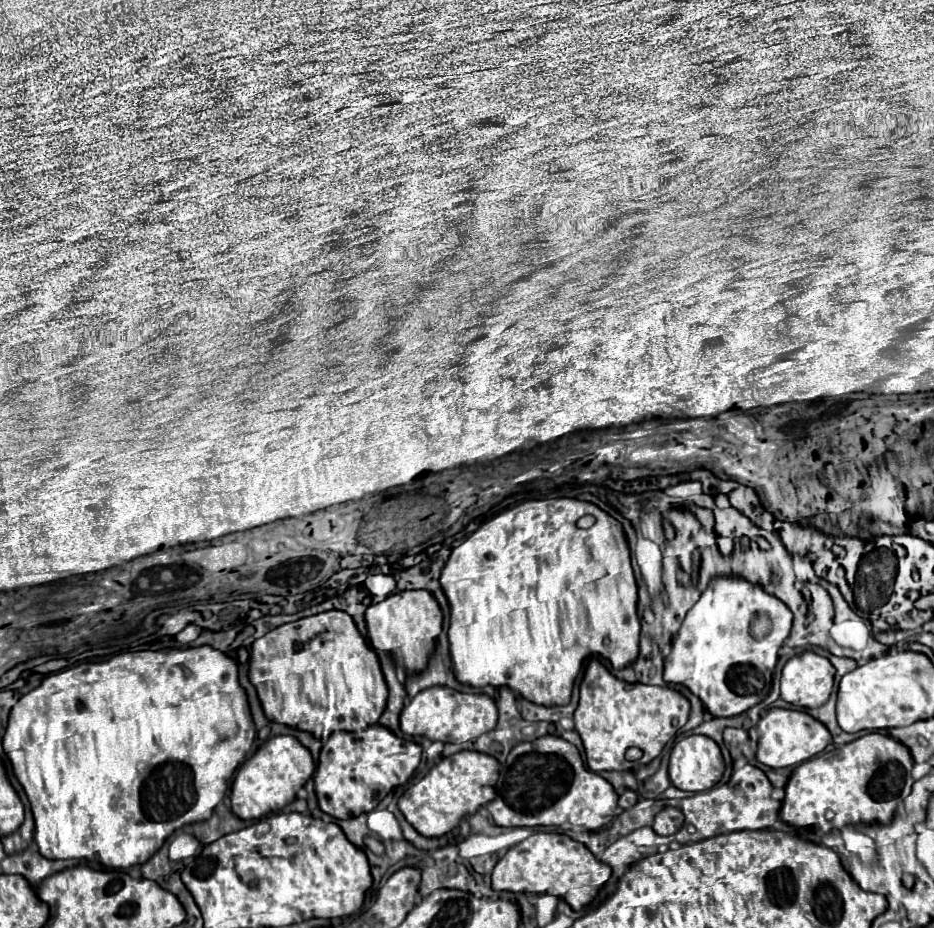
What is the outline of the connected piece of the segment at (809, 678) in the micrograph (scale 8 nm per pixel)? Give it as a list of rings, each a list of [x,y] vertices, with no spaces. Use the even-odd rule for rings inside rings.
[[[805,651],[791,657],[781,675],[781,699],[797,707],[813,709],[827,703],[833,691],[835,667],[829,659]]]

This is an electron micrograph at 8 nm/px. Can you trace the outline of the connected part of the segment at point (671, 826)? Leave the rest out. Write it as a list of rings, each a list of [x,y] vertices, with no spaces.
[[[663,807],[655,815],[653,829],[659,835],[673,835],[673,833],[677,833],[683,827],[683,823],[685,823],[685,817],[683,817],[681,809],[677,809],[677,807]]]

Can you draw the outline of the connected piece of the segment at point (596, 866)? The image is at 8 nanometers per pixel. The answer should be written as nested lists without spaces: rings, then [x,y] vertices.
[[[533,833],[525,841],[511,847],[495,865],[491,879],[495,891],[513,893],[549,893],[565,899],[573,911],[581,911],[583,905],[597,895],[603,883],[611,877],[611,867],[595,859],[595,855],[579,841],[573,841],[561,833]]]

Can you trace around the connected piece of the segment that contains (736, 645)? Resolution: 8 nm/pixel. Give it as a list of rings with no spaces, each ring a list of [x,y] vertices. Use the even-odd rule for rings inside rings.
[[[715,577],[689,609],[681,629],[673,637],[663,679],[665,683],[685,685],[703,701],[713,717],[741,715],[767,697],[777,651],[791,631],[791,621],[791,609],[763,591],[763,587],[743,577]],[[757,615],[767,615],[771,621],[771,629],[763,639],[751,635],[751,621]]]

